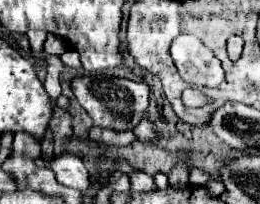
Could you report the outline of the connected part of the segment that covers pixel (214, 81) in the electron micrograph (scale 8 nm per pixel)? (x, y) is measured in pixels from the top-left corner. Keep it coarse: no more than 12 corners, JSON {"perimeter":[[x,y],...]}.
{"perimeter":[[193,35],[171,57],[187,85],[219,87],[219,59]]}

